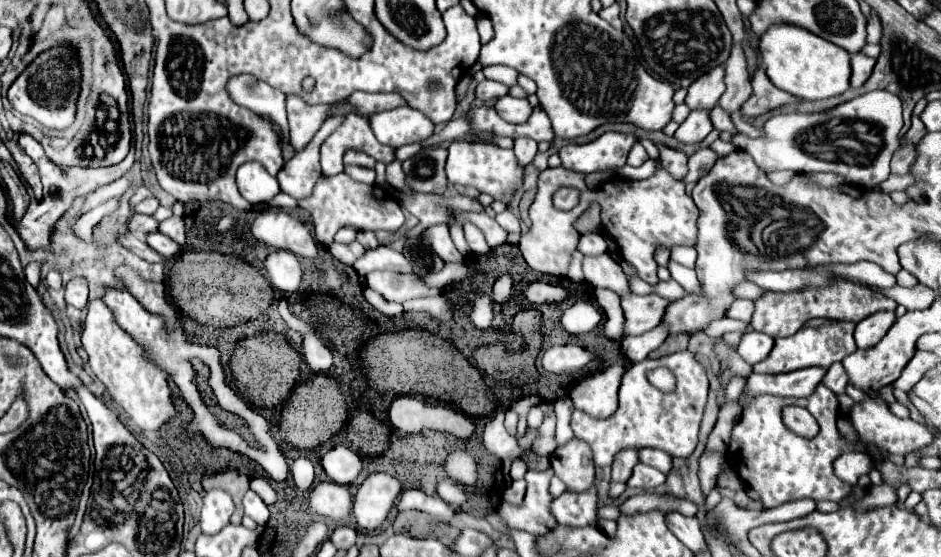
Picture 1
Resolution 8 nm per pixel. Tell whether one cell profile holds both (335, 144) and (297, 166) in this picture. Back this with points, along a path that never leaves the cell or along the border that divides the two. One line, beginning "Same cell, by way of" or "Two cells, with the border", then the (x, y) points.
Two cells, with the border (323, 174), (321, 170), (321, 163), (319, 160), (320, 147), (322, 146), (323, 140), (326, 140), (337, 129), (337, 126), (341, 125), (343, 118)

